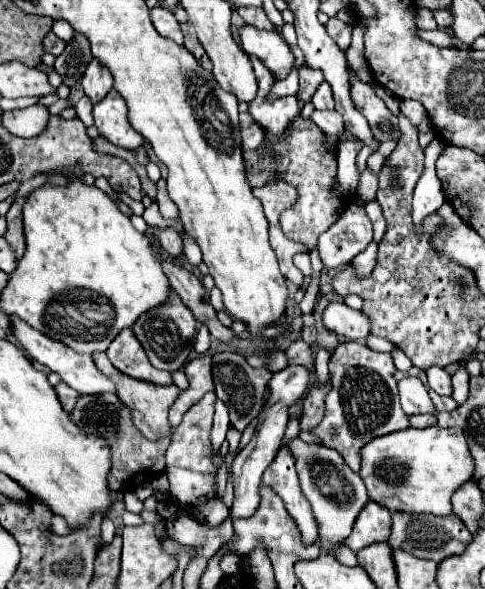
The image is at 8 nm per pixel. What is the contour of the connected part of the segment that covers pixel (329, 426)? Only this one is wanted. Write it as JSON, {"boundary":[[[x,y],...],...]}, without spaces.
{"boundary":[[[342,342],[330,358],[332,390],[326,396],[326,414],[322,422],[312,430],[314,436],[322,440],[322,446],[334,448],[346,460],[346,464],[358,472],[360,470],[360,448],[376,436],[384,436],[396,430],[408,428],[408,416],[400,408],[398,380],[406,376],[416,376],[428,387],[426,372],[410,368],[408,372],[396,370],[392,356],[384,352],[374,352],[362,342]]]}

